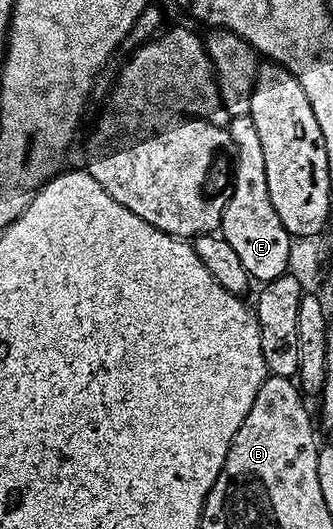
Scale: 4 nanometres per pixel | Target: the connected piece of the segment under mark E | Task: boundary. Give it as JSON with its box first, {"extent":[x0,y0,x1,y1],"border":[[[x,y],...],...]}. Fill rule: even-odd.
{"extent":[221,114,292,284],"border":[[[250,114],[232,118],[229,123],[229,135],[233,140],[233,147],[235,143],[235,180],[231,183],[231,196],[225,199],[223,203],[223,226],[221,228],[221,234],[225,241],[229,241],[229,245],[233,245],[233,249],[237,253],[237,258],[241,261],[241,265],[245,265],[245,269],[252,280],[258,281],[260,284],[265,284],[273,281],[277,277],[288,274],[287,266],[289,265],[289,247],[292,236],[285,229],[285,225],[281,225],[281,217],[277,217],[277,209],[273,209],[273,201],[269,201],[269,181],[265,177],[265,153],[261,150],[261,137],[257,137],[257,125],[253,125]]]}

